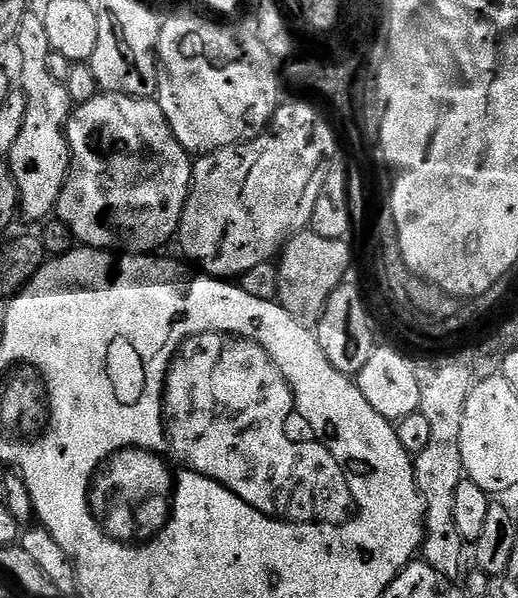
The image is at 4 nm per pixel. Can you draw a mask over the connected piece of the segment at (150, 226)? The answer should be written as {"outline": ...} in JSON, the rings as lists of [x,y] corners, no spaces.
{"outline":[[[102,92],[88,102],[77,105],[71,111],[64,131],[66,140],[70,143],[70,173],[66,175],[66,185],[62,188],[62,193],[58,199],[56,216],[59,216],[66,223],[67,230],[78,239],[79,245],[103,250],[125,250],[130,254],[150,254],[158,250],[154,248],[175,239],[178,224],[182,221],[182,211],[187,198],[190,196],[192,157],[189,152],[184,150],[184,146],[180,146],[180,142],[176,142],[176,138],[172,134],[172,126],[168,126],[168,118],[164,118],[164,110],[160,110],[157,99]]]}

